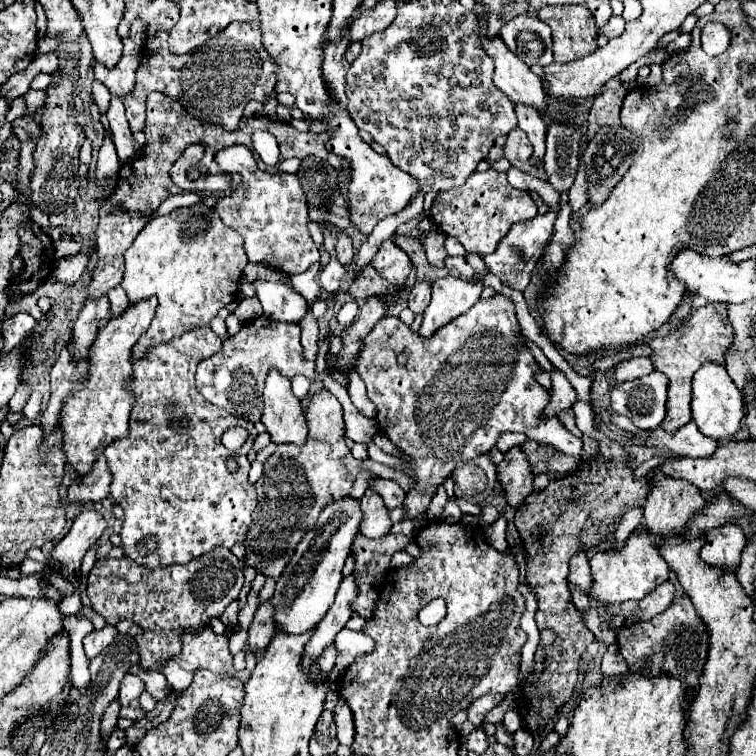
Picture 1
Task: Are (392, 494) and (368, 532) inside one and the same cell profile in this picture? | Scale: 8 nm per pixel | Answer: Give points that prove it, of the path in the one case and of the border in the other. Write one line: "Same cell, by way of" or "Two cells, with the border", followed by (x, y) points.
Two cells, with the border (371, 487), (374, 491), (376, 491), (376, 493), (379, 496), (381, 496), (384, 505), (388, 509)

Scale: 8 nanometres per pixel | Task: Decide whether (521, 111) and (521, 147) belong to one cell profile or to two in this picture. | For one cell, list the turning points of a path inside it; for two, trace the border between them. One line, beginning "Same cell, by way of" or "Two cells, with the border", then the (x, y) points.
Two cells, with the border (518, 127), (526, 134), (526, 137), (529, 137), (529, 140), (533, 145), (533, 164), (541, 166)

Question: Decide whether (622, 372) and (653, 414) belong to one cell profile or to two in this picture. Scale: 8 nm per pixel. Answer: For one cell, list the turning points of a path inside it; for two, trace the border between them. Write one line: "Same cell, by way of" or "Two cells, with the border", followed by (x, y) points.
Two cells, with the border (618, 383), (636, 380), (637, 378), (641, 378), (641, 376), (646, 376), (647, 374), (650, 374), (651, 372), (653, 372), (653, 370), (656, 369)

